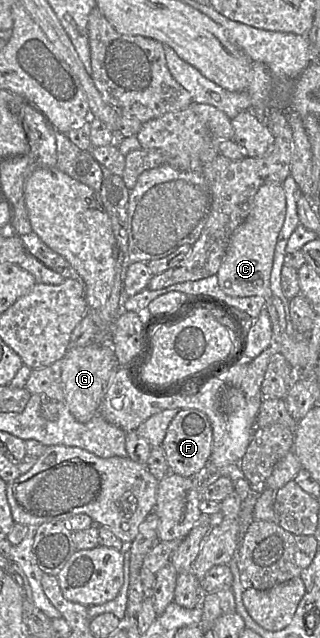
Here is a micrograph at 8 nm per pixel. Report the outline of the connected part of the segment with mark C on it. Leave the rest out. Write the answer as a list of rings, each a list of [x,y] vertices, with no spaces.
[[[280,184],[261,186],[252,208],[242,224],[231,235],[222,263],[216,273],[220,289],[231,297],[263,296],[272,299],[270,276],[279,234],[286,217],[286,195]]]

